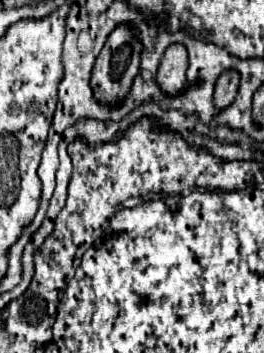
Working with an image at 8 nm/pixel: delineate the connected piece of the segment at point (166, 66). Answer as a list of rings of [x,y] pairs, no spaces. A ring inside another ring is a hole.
[[[172,44],[158,68],[156,82],[168,96],[178,96],[186,86],[186,66],[188,66],[188,54],[182,44]]]

